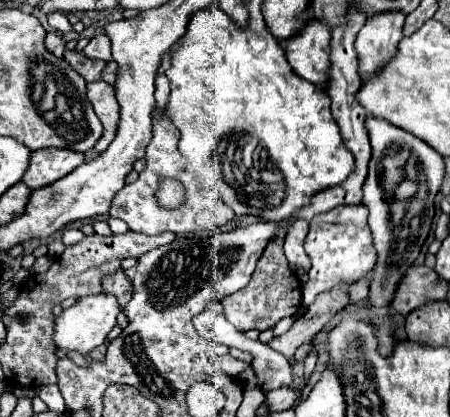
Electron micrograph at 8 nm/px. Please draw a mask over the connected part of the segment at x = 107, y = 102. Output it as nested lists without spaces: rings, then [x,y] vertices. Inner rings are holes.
[[[104,80],[88,84],[88,100],[92,102],[103,125],[103,134],[94,146],[98,152],[103,152],[115,137],[120,118],[120,106],[114,96],[114,88]]]

